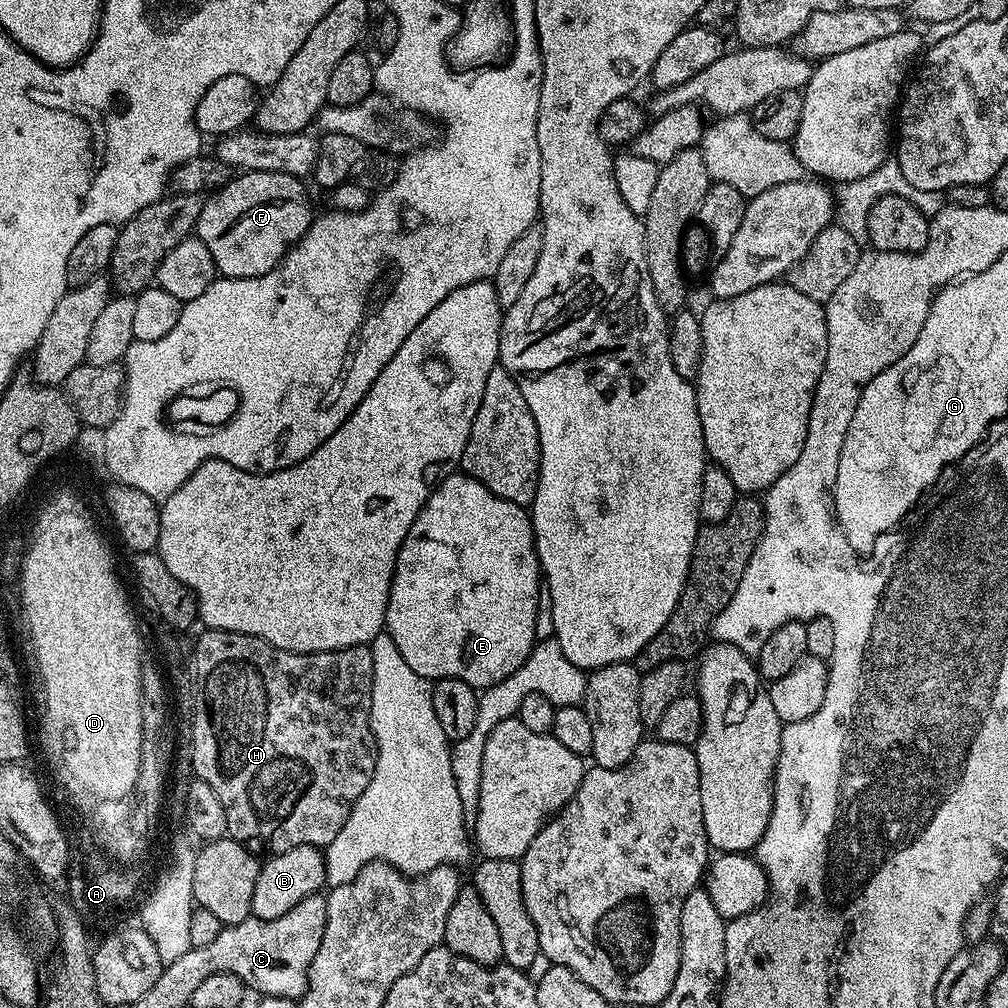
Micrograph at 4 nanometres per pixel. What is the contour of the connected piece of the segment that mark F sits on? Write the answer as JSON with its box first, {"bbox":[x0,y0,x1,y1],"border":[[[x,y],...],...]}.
{"bbox":[195,172,314,278],"border":[[[240,172],[231,182],[223,184],[205,199],[202,214],[196,223],[195,237],[201,240],[214,258],[214,266],[221,277],[254,278],[274,270],[281,258],[306,234],[312,224],[314,211],[297,177],[277,172]]]}

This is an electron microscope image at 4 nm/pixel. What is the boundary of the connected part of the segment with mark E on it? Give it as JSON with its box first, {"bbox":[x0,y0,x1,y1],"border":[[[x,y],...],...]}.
{"bbox":[384,474,541,690],"border":[[[453,474],[432,491],[398,550],[384,619],[386,631],[394,638],[398,654],[406,658],[406,666],[423,680],[458,678],[483,690],[510,678],[536,647],[535,614],[541,583],[529,509],[498,498],[472,476]]]}

